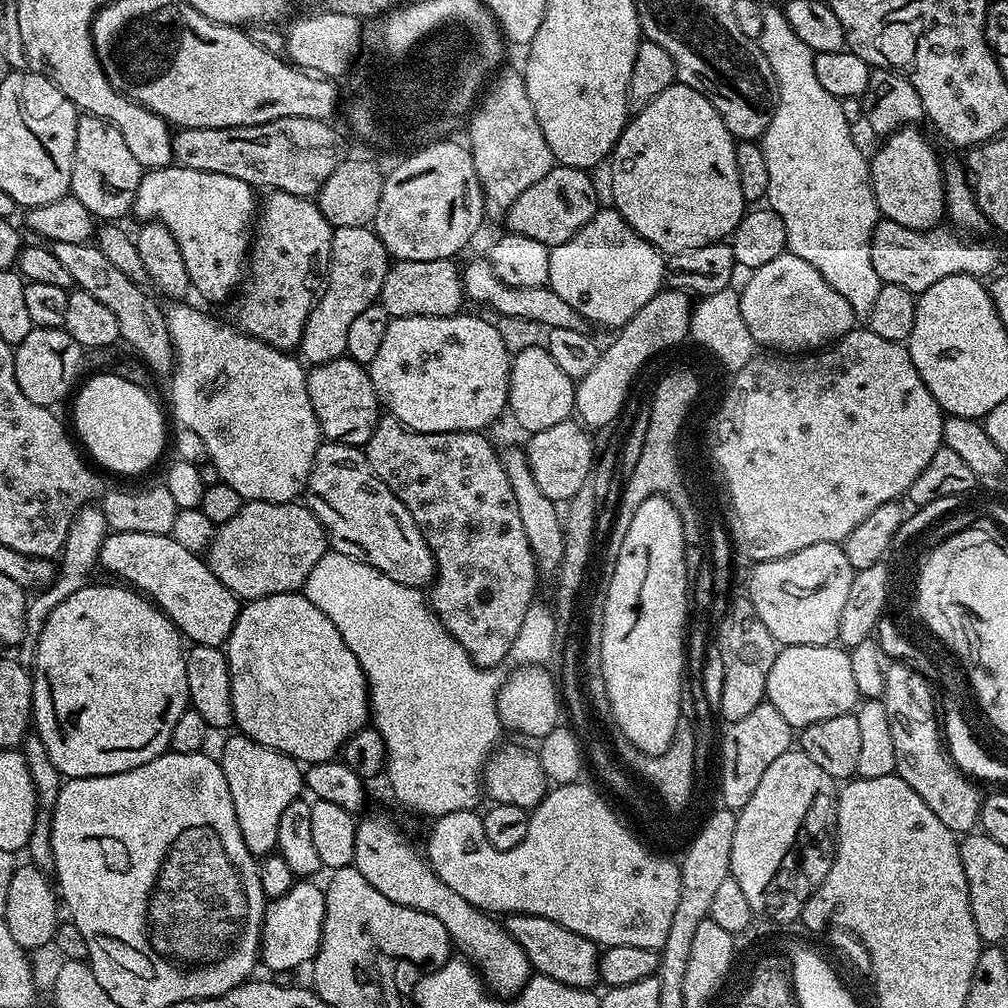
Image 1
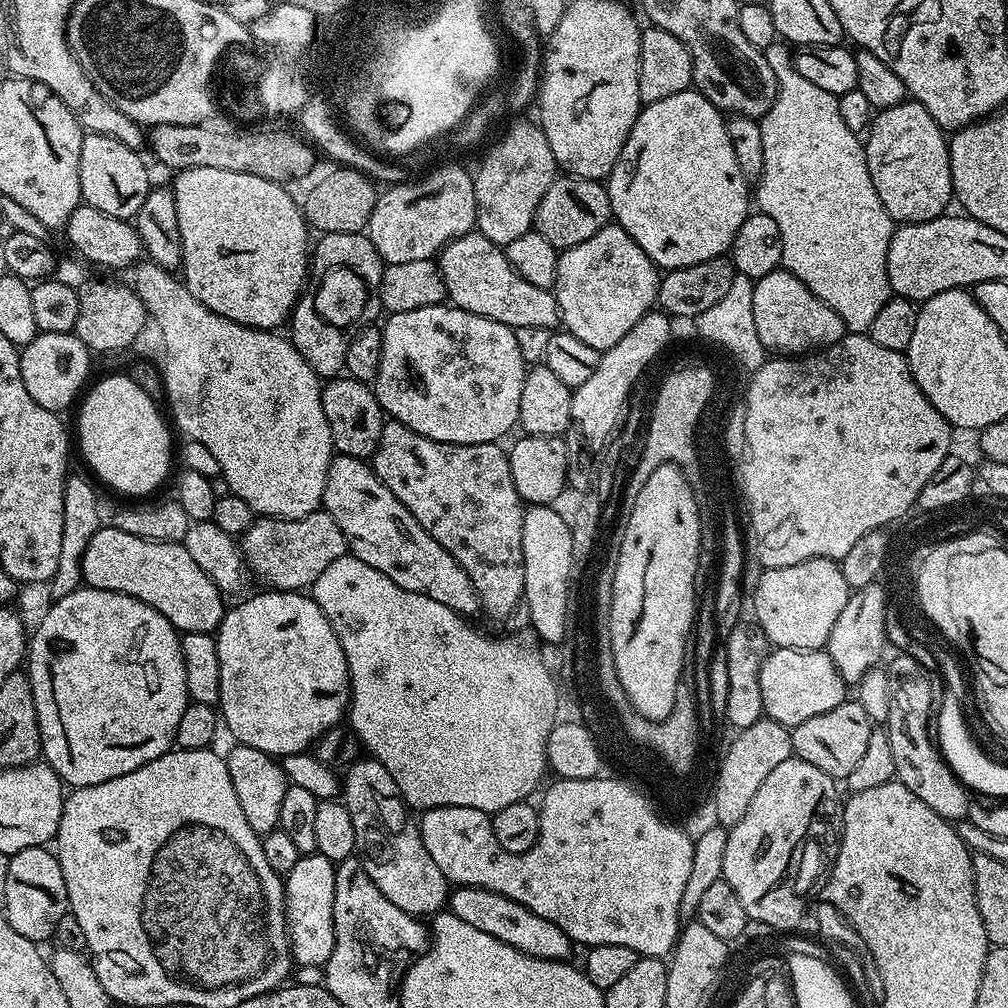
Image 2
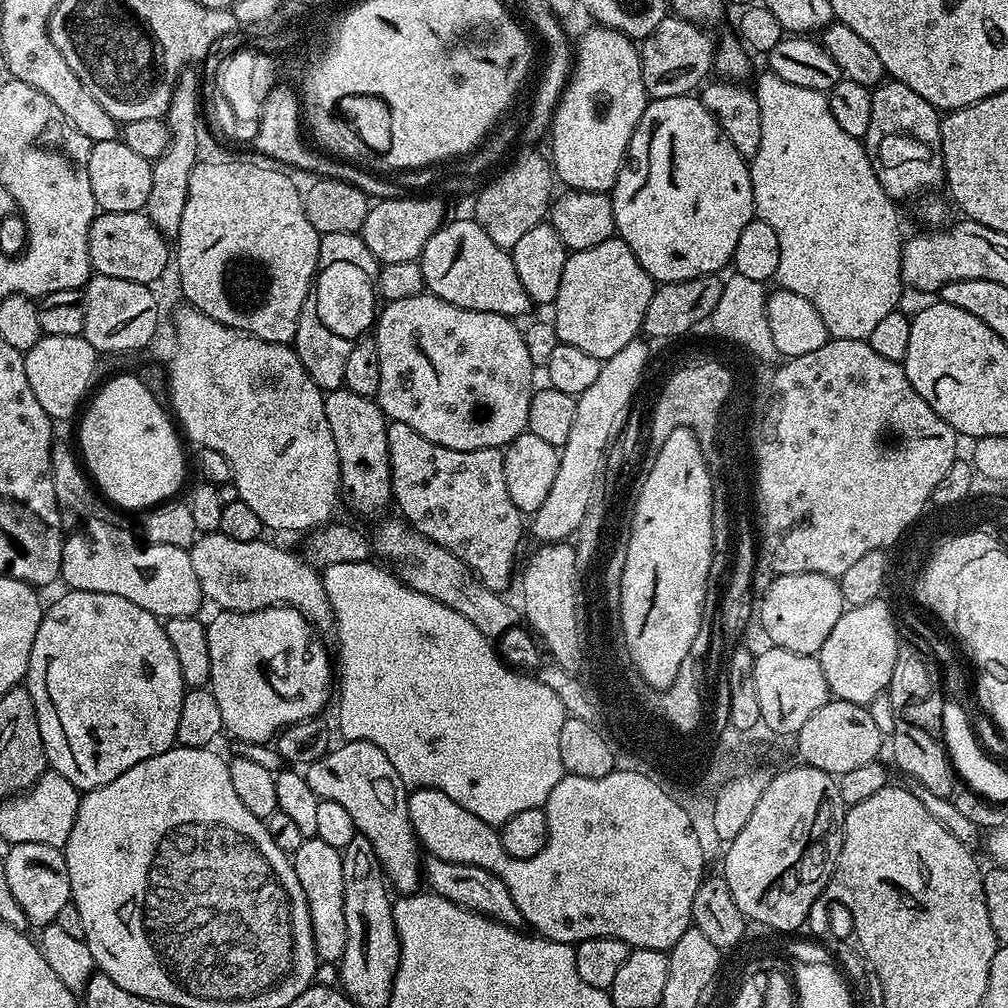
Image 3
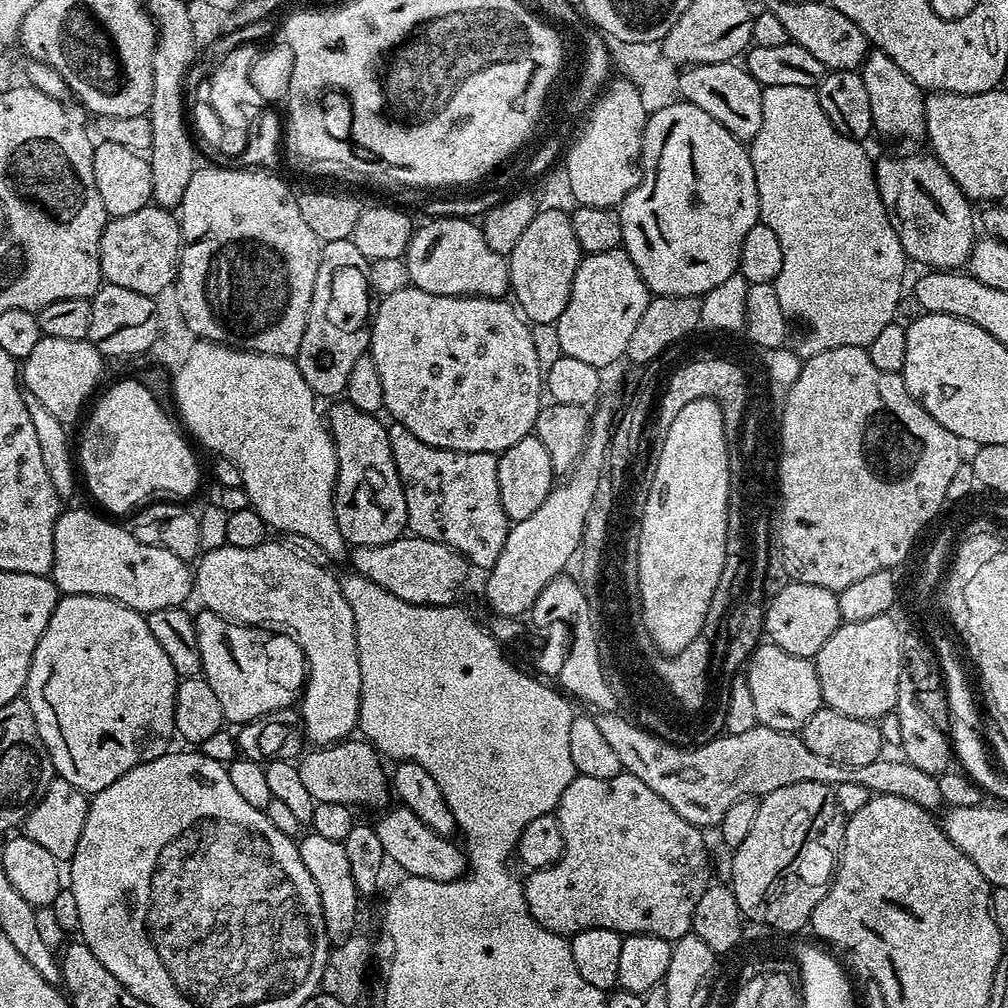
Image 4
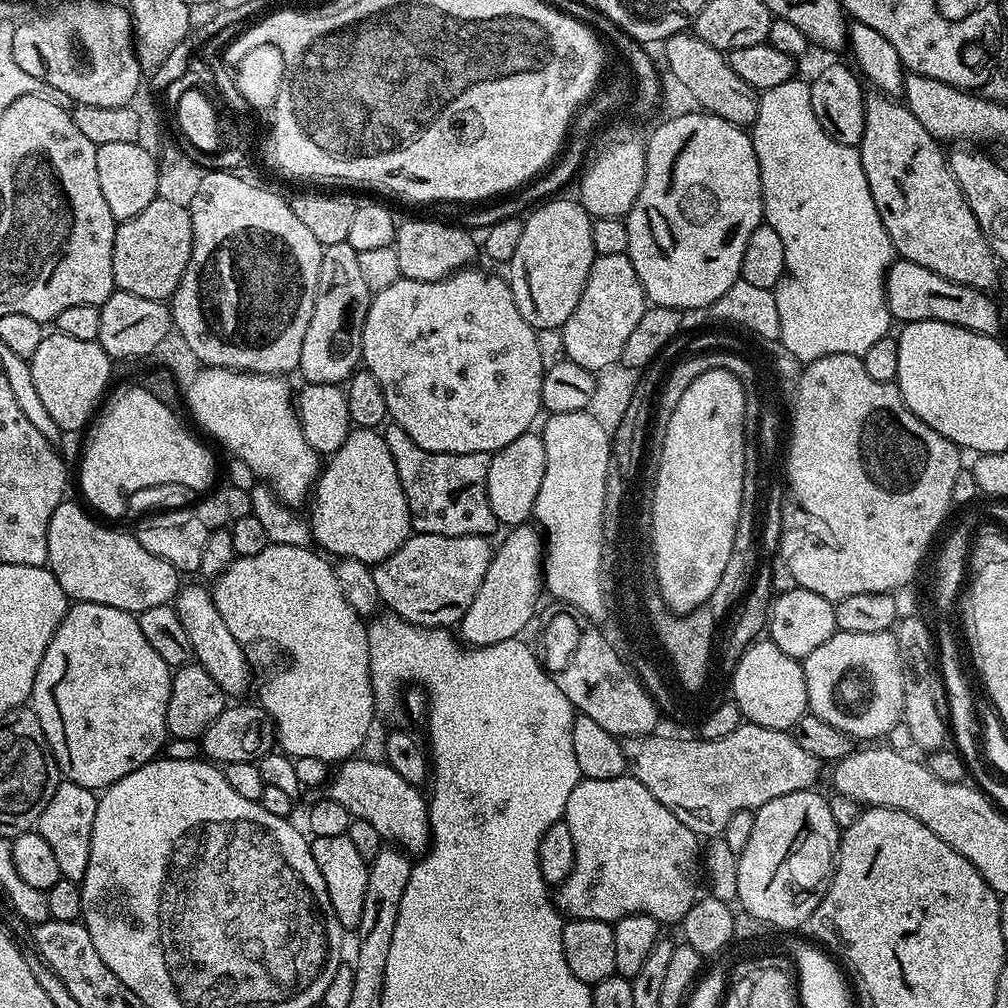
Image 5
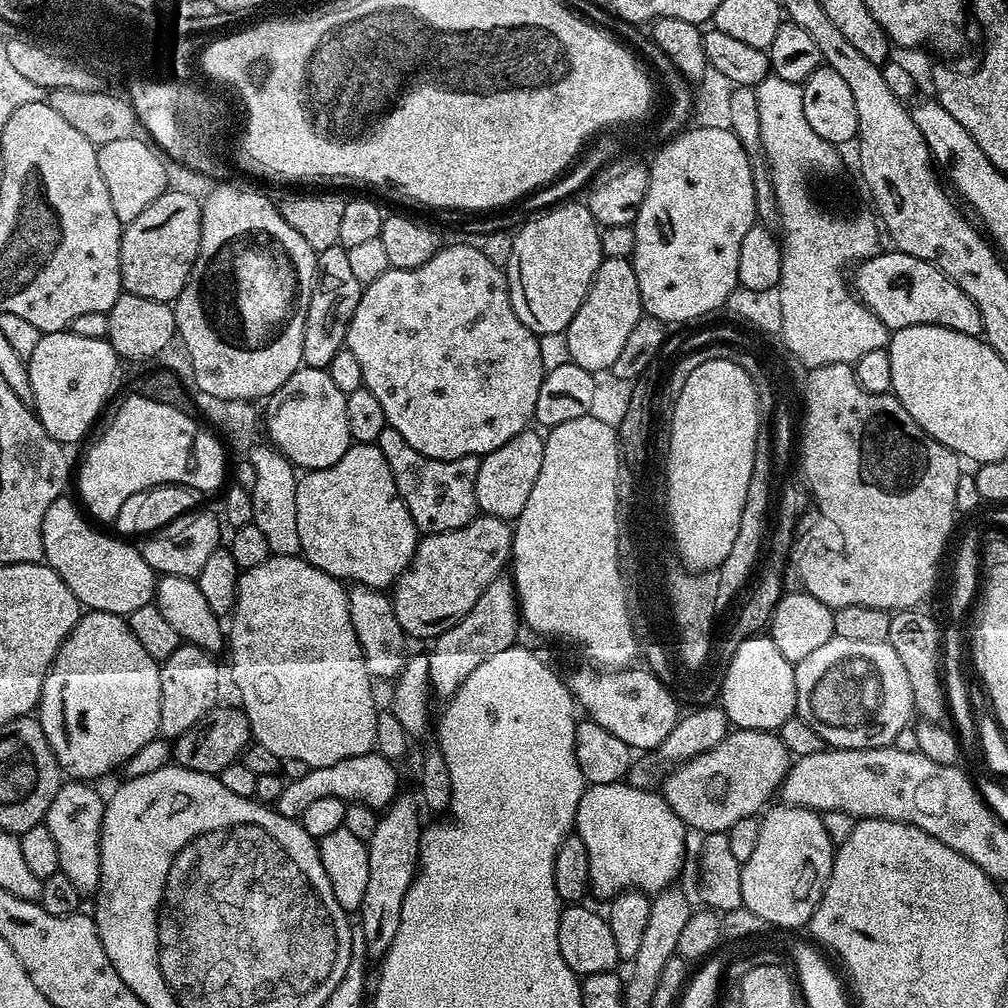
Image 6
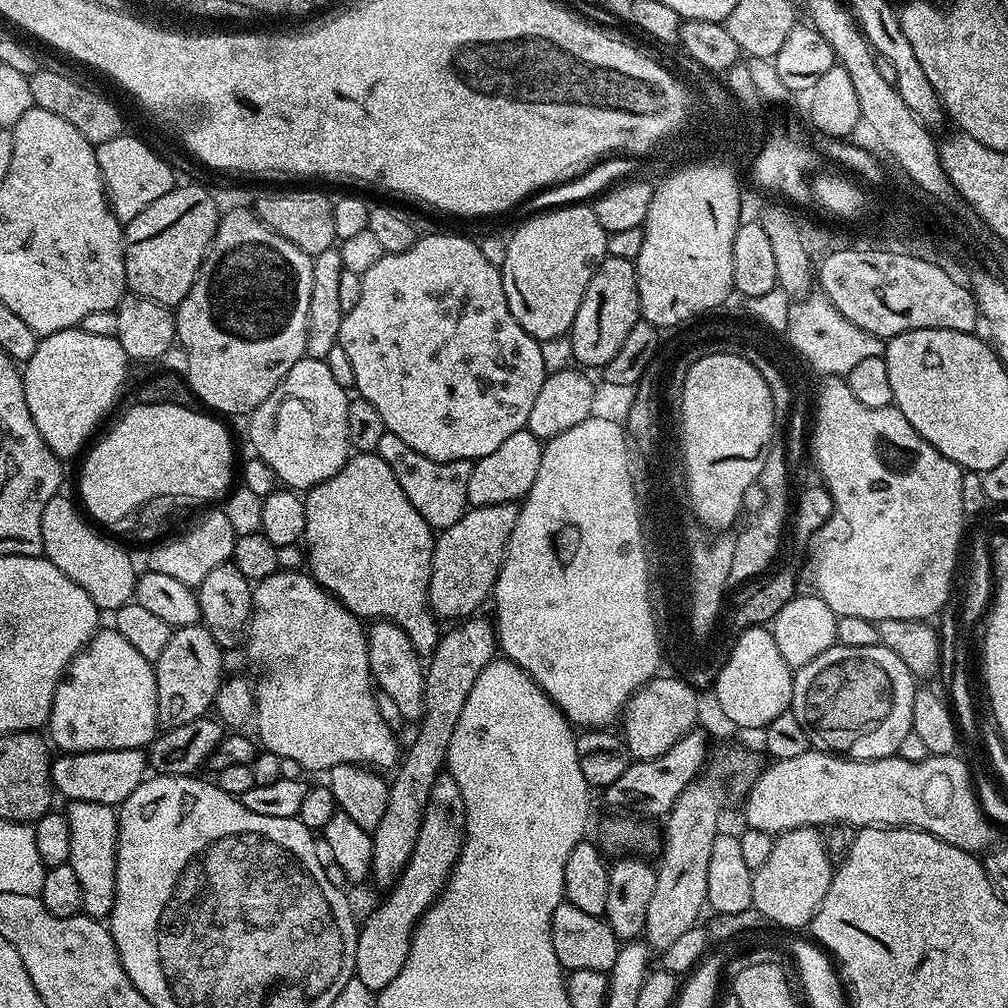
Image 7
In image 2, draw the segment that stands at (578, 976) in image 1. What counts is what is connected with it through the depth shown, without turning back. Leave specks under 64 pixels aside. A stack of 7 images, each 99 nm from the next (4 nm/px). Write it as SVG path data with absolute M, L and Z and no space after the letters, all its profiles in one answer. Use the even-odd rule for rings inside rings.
M456 886L451 889L447 898L447 907L454 915L474 926L474 930L482 930L482 934L490 934L498 938L498 942L506 942L506 946L514 946L522 954L530 954L534 958L547 960L568 960L571 957L573 941L554 922L546 922L539 914L534 914L526 906L506 898L502 894L494 894L478 886Z

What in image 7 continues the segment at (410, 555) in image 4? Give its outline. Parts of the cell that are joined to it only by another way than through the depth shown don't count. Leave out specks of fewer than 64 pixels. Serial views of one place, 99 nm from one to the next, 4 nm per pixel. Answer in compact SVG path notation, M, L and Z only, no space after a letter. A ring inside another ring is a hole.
M496 503L490 507L471 507L462 518L433 541L429 609L439 618L471 617L489 599L500 573L510 534L517 522L517 503Z

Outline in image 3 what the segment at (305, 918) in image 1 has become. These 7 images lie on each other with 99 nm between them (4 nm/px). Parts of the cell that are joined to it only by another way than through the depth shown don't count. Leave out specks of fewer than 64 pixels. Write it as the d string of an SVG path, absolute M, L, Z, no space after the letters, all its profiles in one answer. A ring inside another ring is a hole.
M305 838L302 846L298 846L298 850L291 853L290 859L294 866L294 874L298 874L298 882L302 882L302 890L308 899L316 955L321 961L339 962L346 950L346 910L341 849L315 838Z

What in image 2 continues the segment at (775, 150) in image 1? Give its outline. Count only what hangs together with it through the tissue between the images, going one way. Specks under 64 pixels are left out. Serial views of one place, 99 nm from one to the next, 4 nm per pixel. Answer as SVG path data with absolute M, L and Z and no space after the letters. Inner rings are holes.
M777 42L763 49L766 62L770 62L770 70L774 70L776 100L770 106L767 114L760 120L764 172L760 175L754 188L754 204L759 211L764 212L770 218L774 218L774 222L778 222L778 234L782 234L780 263L783 271L794 274L794 278L801 280L813 294L822 298L822 302L826 302L826 306L830 306L830 310L834 310L834 314L838 314L838 318L842 318L845 329L849 333L864 334L874 322L878 310L882 310L882 306L886 306L886 302L890 298L888 275L886 274L886 254L890 250L894 221L890 218L886 206L882 206L882 198L878 198L878 190L874 190L874 182L870 182L870 170L866 166L866 154L861 137L852 132L850 126L846 126L846 122L842 122L839 99L834 94L826 94L826 90L818 90L818 86L814 86L814 82L802 78L802 74L798 74L796 69L793 53L791 51L788 53L788 51L790 51L789 45L784 42Z

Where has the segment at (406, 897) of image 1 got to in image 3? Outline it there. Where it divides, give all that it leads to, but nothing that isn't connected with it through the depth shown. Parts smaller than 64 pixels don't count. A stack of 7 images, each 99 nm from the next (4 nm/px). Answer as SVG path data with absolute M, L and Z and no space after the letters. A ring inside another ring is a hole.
M344 740L337 743L325 756L307 765L303 774L306 782L310 782L310 790L314 790L316 796L321 800L338 802L338 806L344 807L350 813L350 818L354 818L357 833L366 837L370 846L374 846L376 863L382 869L387 883L401 895L410 895L417 891L422 882L421 864L420 868L418 866L422 850L409 818L407 785L398 770L394 770L390 758L386 758L386 754L378 750L378 746L365 740Z

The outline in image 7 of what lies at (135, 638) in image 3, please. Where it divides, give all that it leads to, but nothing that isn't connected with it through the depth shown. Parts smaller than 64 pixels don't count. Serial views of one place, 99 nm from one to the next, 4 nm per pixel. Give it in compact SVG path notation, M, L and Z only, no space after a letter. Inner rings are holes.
M108 626L97 631L68 665L64 679L56 687L46 732L61 753L144 748L158 735L157 714L153 661L142 658L122 634Z

